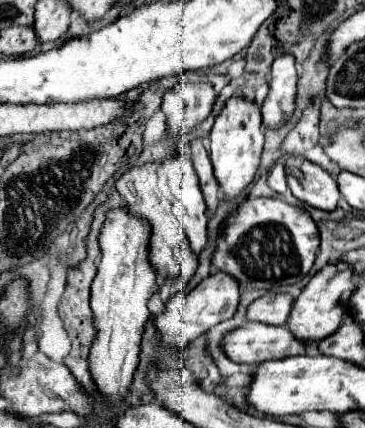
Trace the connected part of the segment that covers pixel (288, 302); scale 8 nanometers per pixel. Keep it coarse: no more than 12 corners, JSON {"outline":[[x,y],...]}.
{"outline":[[265,293],[249,305],[247,319],[287,325],[289,293]]}

